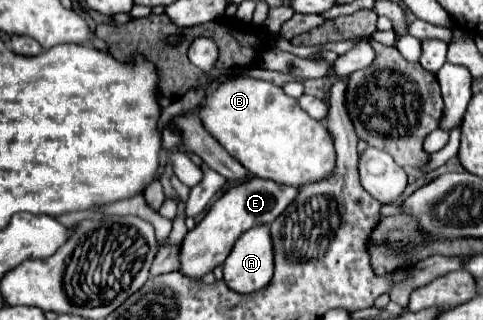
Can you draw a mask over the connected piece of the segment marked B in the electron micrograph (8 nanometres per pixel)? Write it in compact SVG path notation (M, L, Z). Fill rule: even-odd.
M232 76L206 96L198 118L208 134L252 176L290 186L304 186L326 178L334 170L336 156L330 132L322 122L310 120L310 116L298 108L298 102L272 82L252 76Z

